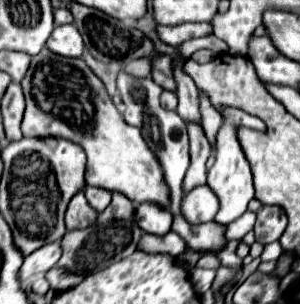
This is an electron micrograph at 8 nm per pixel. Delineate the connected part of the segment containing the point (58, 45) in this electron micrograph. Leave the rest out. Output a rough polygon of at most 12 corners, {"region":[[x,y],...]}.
{"region":[[56,25],[46,41],[52,53],[80,57],[84,43],[76,25]]}

